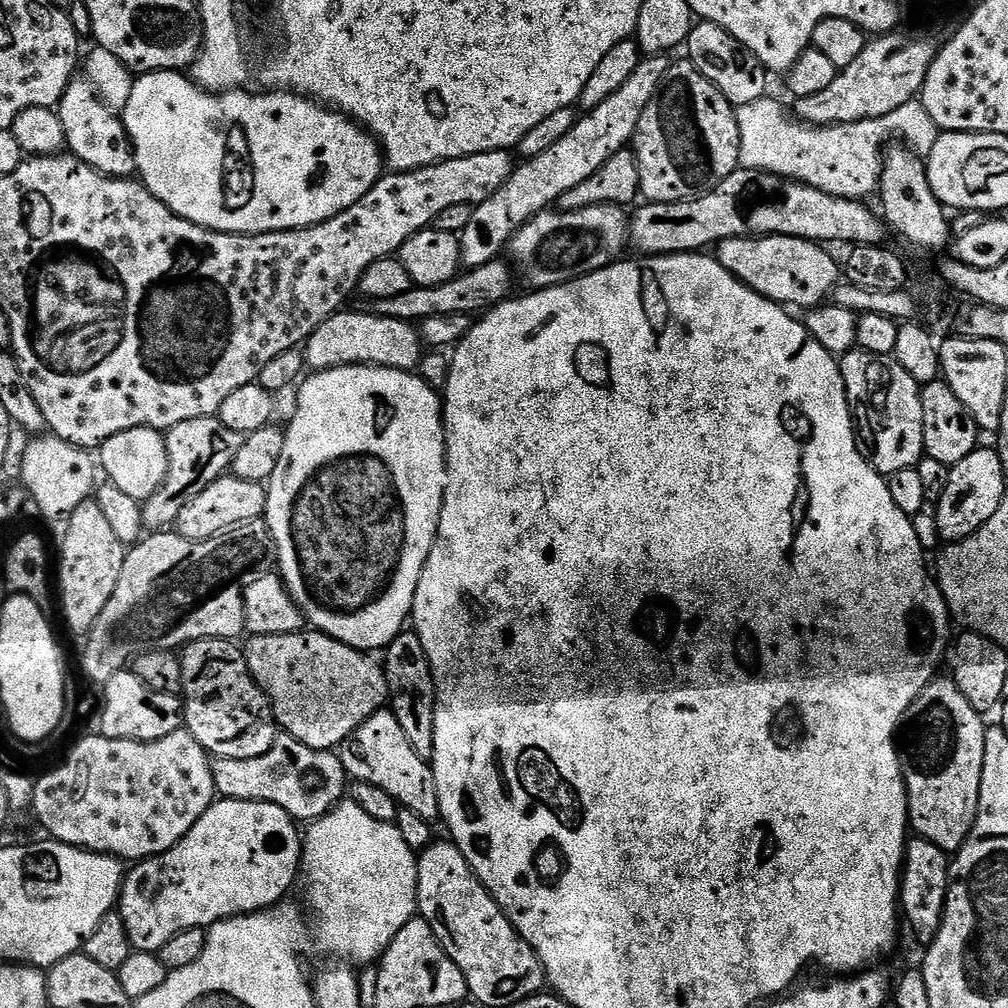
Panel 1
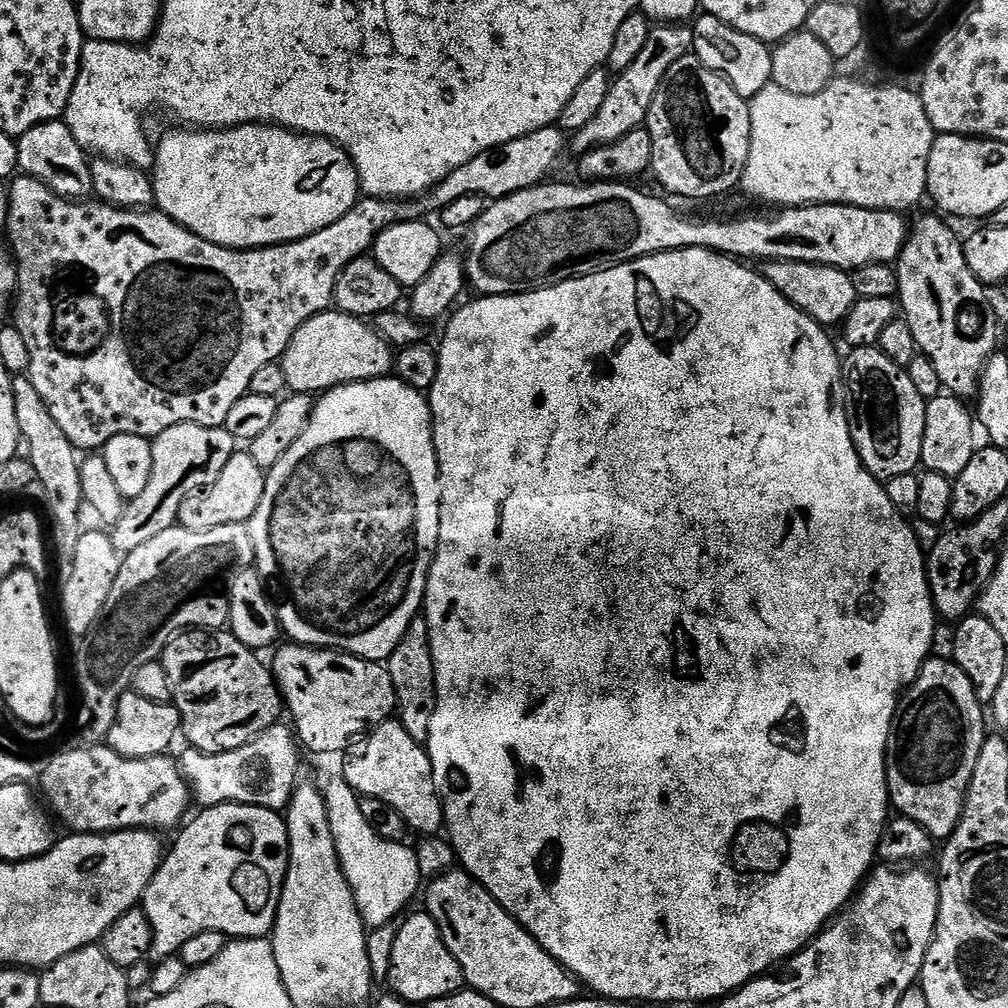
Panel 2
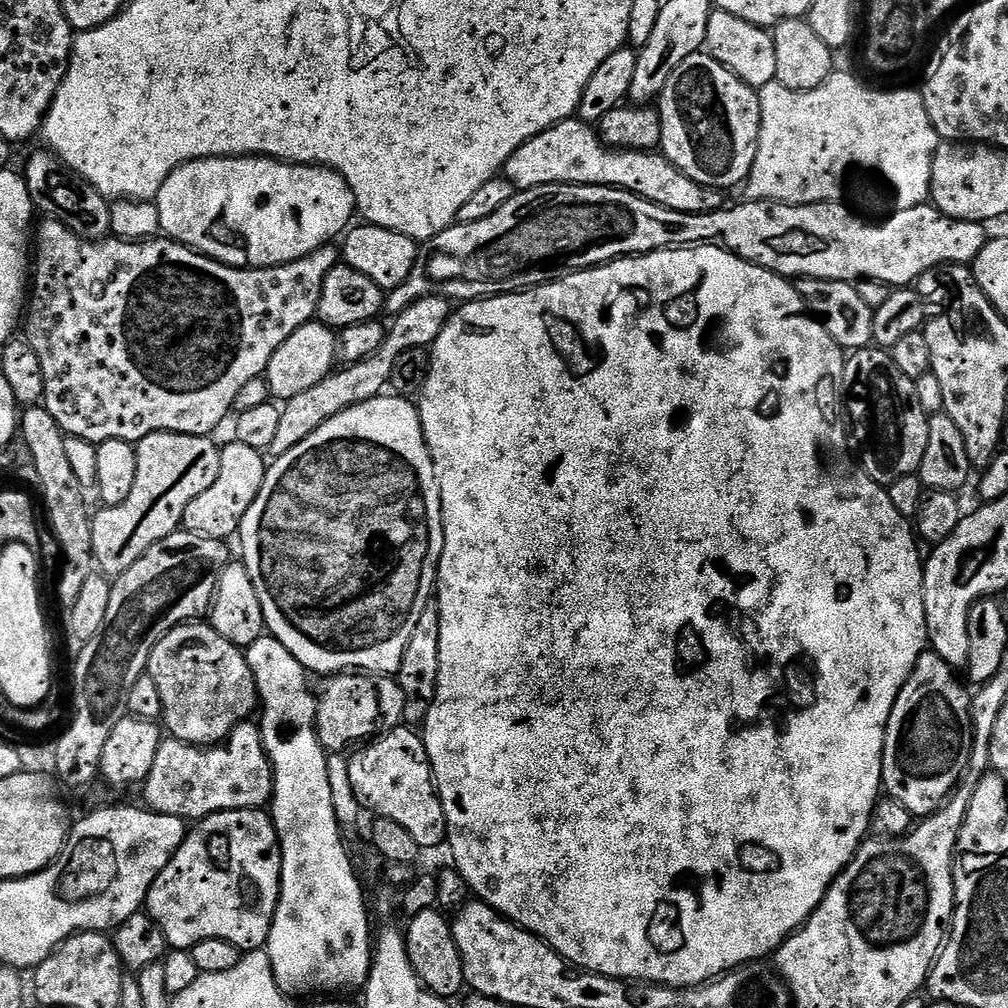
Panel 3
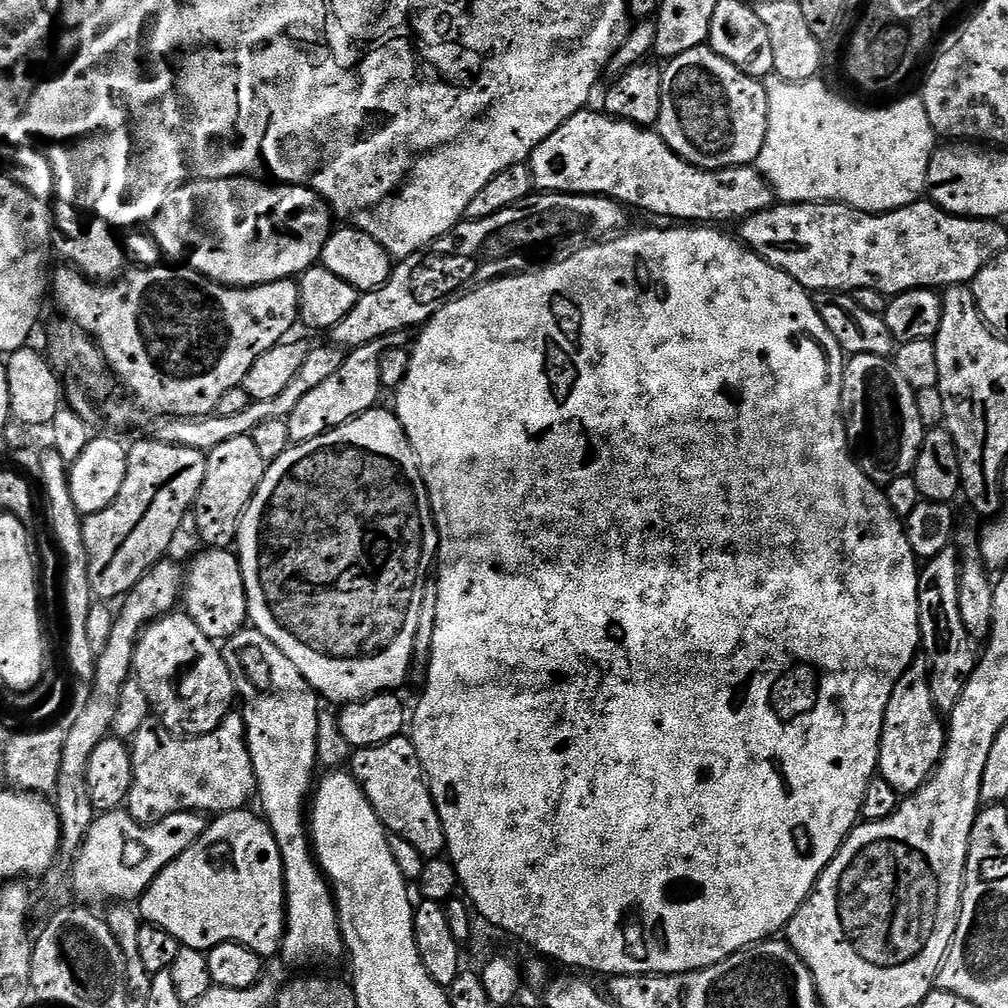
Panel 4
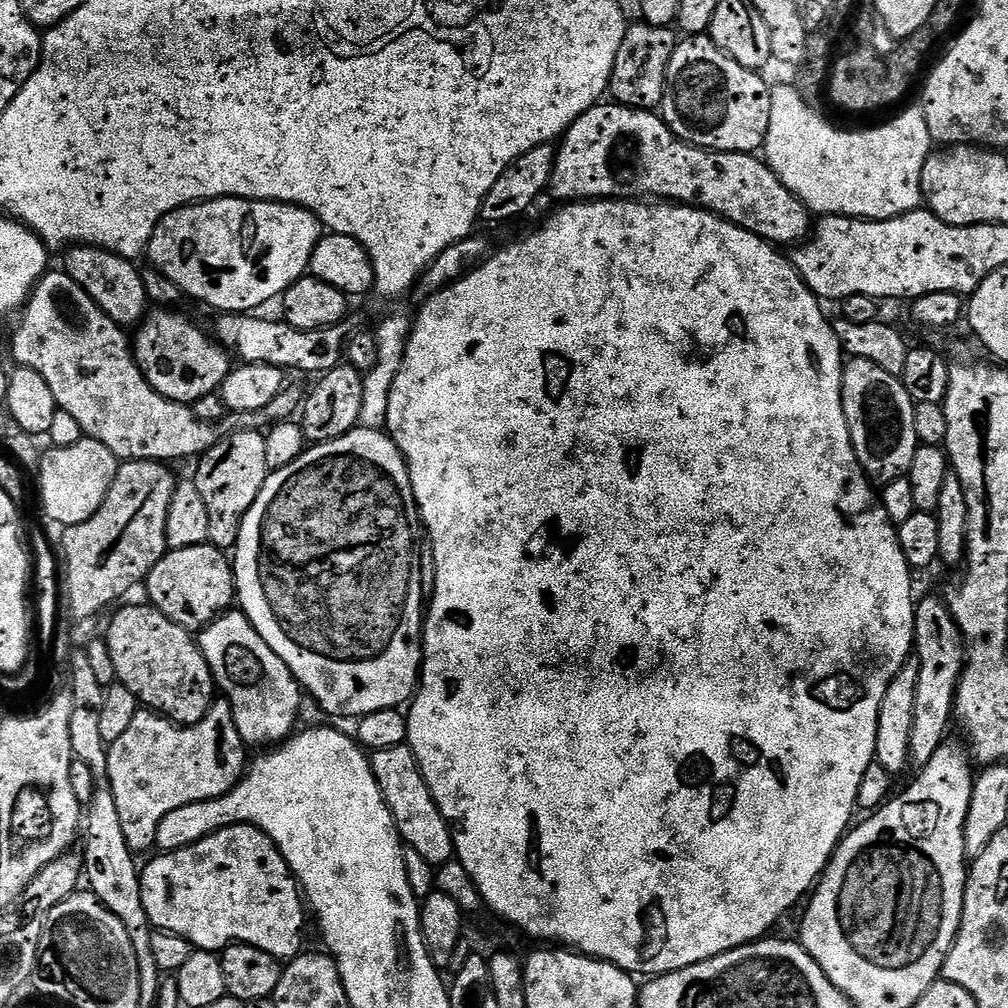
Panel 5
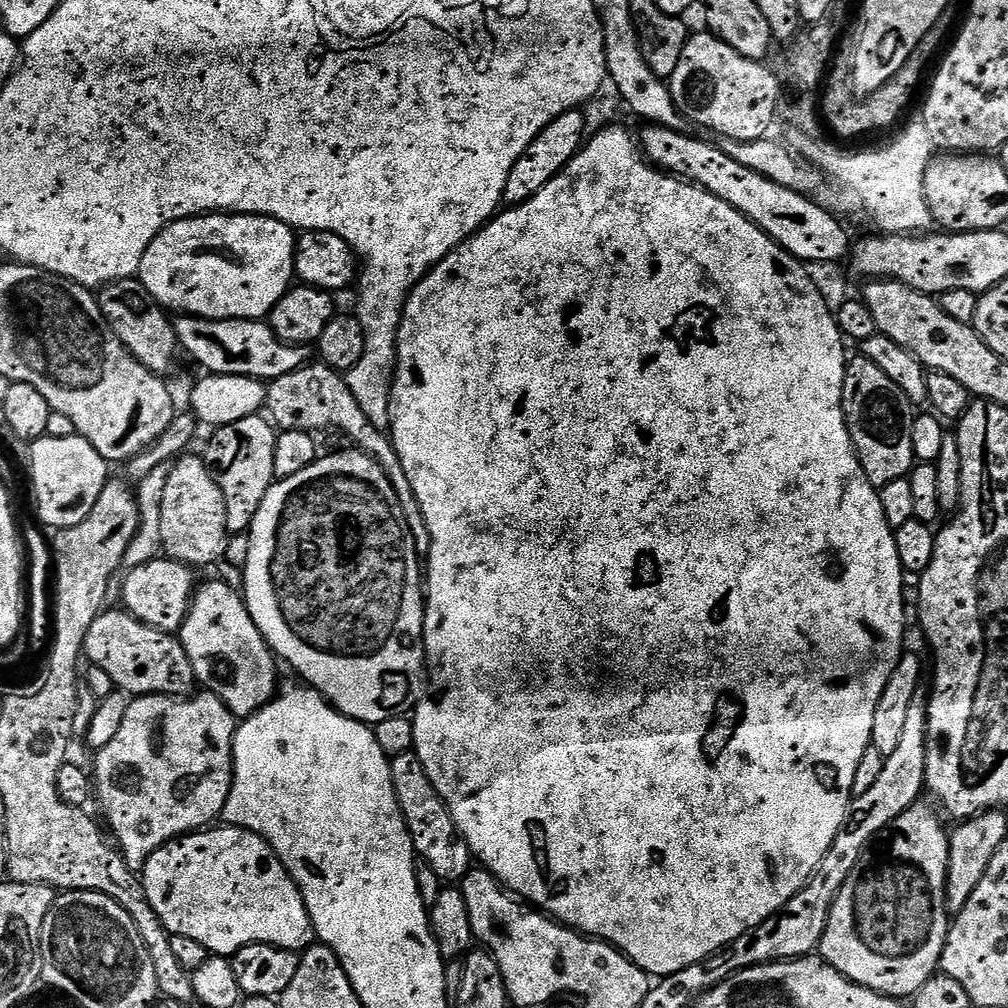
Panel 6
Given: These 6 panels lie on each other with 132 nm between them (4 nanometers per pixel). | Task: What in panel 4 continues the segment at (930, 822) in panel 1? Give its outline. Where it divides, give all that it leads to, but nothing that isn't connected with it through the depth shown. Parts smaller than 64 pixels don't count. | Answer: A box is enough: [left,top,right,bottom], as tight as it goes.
[879,658,946,794]

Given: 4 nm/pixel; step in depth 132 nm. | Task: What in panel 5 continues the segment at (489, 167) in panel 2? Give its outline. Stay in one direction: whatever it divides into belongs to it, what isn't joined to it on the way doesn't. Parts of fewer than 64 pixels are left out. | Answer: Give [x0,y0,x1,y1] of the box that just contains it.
[550,102,814,246]

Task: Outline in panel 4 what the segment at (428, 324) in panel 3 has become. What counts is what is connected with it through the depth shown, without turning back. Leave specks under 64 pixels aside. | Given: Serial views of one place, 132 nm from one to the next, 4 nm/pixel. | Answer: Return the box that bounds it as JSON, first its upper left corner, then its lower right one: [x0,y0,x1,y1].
[287,336,397,444]

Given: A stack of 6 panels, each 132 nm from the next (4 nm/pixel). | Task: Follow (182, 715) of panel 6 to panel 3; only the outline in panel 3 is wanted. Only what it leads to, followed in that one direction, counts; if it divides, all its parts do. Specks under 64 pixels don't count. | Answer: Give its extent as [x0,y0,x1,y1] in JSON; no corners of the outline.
[142,723,272,822]

